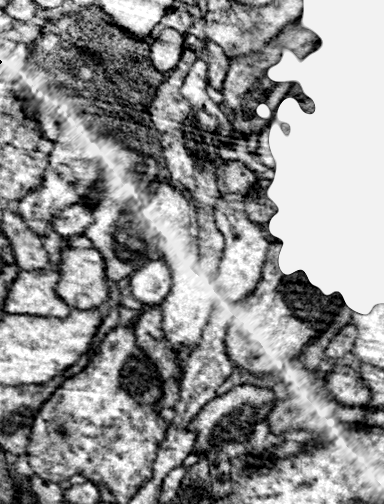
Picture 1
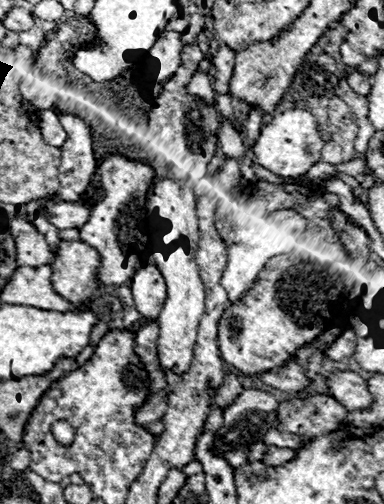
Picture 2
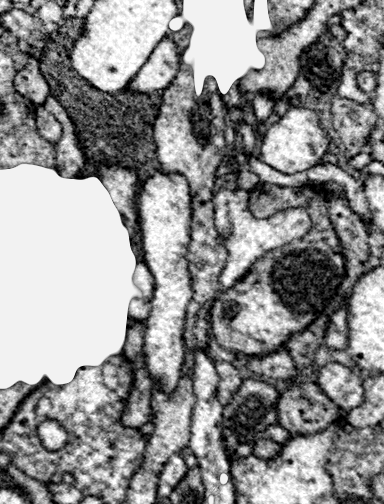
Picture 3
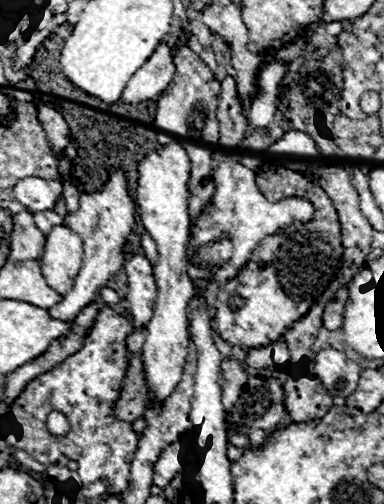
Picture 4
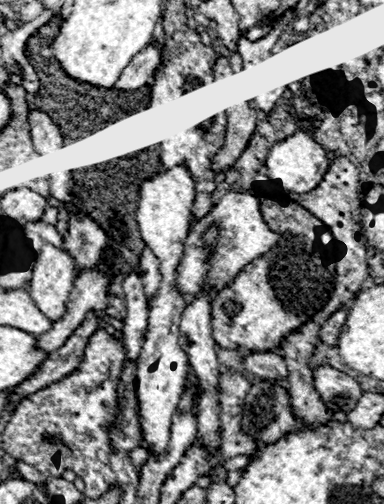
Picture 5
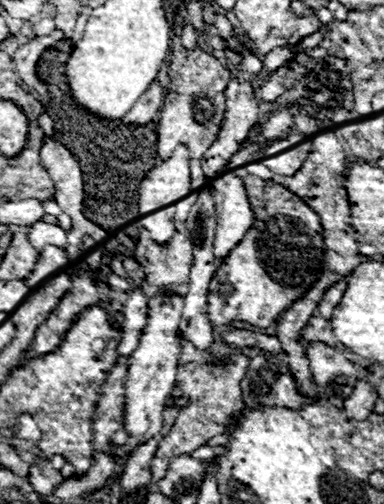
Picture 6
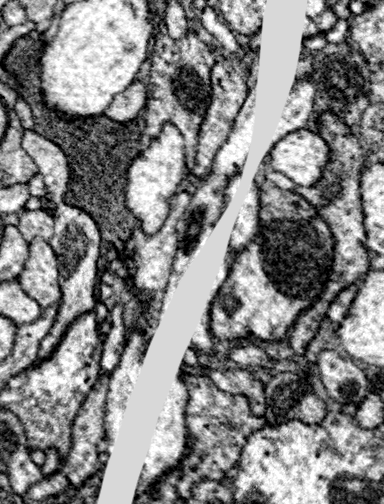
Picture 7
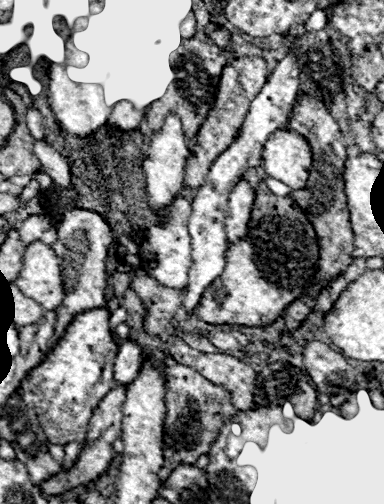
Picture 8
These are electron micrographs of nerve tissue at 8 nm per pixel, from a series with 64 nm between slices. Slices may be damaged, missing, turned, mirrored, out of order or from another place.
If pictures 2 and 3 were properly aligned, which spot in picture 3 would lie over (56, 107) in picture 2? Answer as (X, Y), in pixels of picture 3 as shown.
(50, 102)

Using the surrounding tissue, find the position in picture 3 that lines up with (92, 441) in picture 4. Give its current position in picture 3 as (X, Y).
(90, 452)

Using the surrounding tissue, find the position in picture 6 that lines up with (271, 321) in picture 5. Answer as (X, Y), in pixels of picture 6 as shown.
(269, 303)

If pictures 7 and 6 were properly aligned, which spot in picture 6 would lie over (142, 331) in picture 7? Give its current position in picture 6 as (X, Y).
(164, 326)

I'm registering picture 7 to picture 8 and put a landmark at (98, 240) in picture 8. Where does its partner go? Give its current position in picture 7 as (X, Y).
(89, 239)

